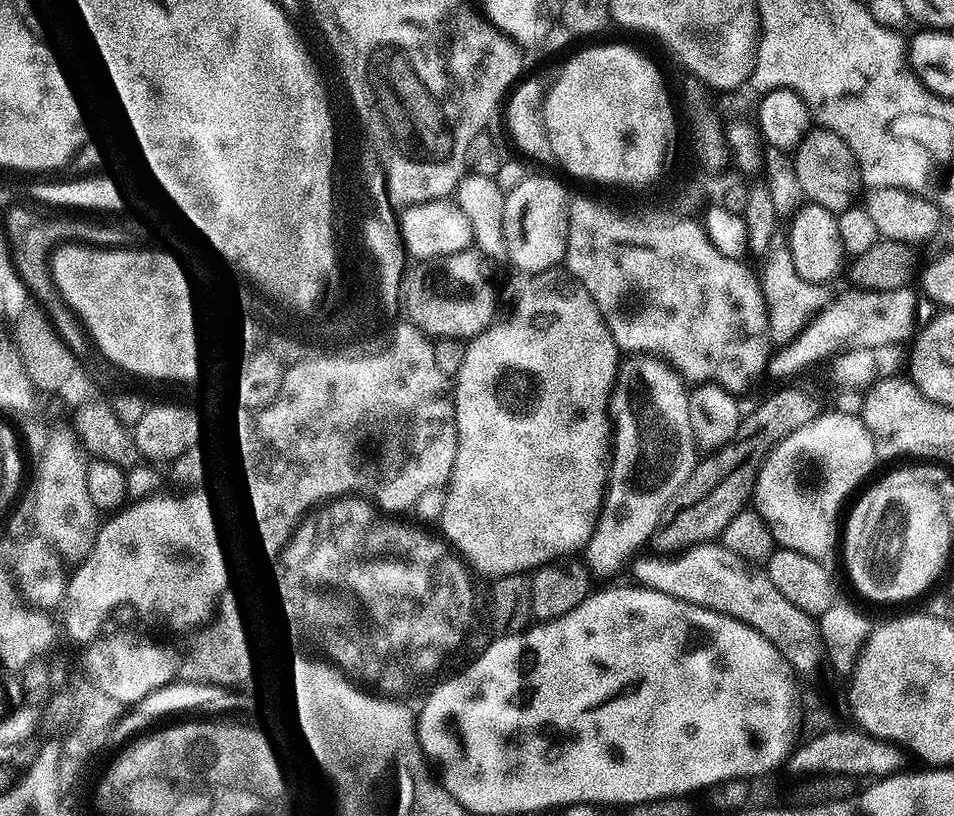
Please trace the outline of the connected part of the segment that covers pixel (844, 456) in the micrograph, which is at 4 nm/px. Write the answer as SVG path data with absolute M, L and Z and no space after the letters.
M821 411L812 421L773 445L764 457L756 474L755 511L759 512L779 547L798 550L798 554L823 561L835 544L837 547L848 495L865 483L863 480L871 474L875 464L878 464L878 457L874 442L859 415Z

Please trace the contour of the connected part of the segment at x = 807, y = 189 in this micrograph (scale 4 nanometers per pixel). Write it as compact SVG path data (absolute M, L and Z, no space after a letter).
M811 127L796 145L792 157L799 188L809 203L837 214L851 207L856 183L855 160L840 135L834 134L829 128Z

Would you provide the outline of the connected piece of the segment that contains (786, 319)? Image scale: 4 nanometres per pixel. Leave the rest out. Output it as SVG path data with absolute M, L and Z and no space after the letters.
M777 234L770 238L770 250L763 257L764 273L760 272L758 279L760 288L764 291L764 301L768 311L768 338L773 345L788 344L808 325L809 320L823 310L828 301L832 299L834 292L831 287L806 282L802 274L796 274L796 288L792 288L792 271L794 270L794 258L788 249L787 239Z

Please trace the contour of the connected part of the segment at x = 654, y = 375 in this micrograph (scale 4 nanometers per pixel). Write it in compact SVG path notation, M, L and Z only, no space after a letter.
M634 352L620 361L616 384L612 388L612 400L608 403L608 414L613 430L610 437L610 463L608 483L604 489L604 503L600 506L600 517L596 529L586 545L586 563L593 577L608 582L611 576L629 567L630 561L641 551L644 543L651 541L660 529L672 499L683 486L698 463L698 449L694 426L690 424L689 385L679 376L672 365L650 352Z

